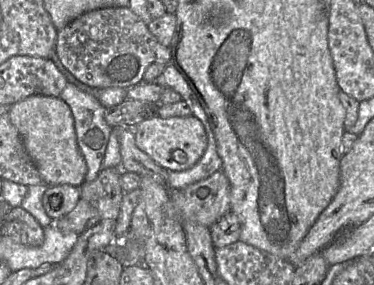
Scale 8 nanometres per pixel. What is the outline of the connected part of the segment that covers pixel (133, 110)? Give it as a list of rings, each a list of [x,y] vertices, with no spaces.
[[[126,99],[122,103],[106,109],[105,120],[111,127],[134,128],[143,120],[156,115],[159,103]]]

